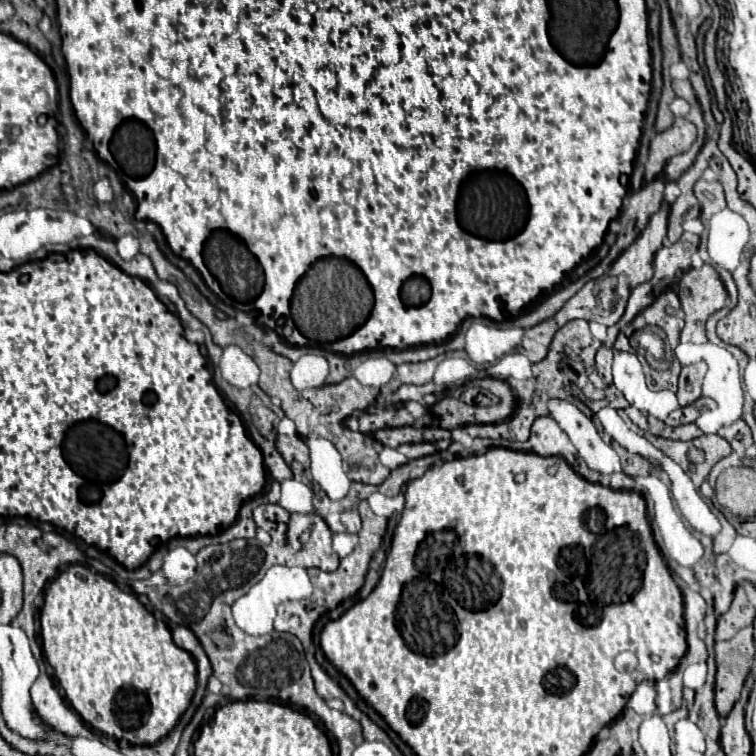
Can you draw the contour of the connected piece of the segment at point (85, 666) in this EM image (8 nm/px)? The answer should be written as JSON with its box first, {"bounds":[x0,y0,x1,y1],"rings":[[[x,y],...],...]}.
{"bounds":[40,566,196,746],"rings":[[[66,566],[56,580],[52,580],[44,592],[44,606],[40,610],[40,638],[42,638],[42,650],[44,650],[44,656],[48,660],[48,664],[54,668],[54,676],[58,678],[70,706],[80,714],[80,718],[90,724],[92,728],[96,728],[98,732],[106,734],[106,736],[112,736],[112,738],[118,738],[118,740],[126,740],[130,742],[132,746],[146,746],[146,744],[154,744],[158,742],[160,738],[164,738],[180,720],[180,716],[184,714],[184,710],[190,706],[190,700],[194,696],[194,690],[196,690],[196,664],[194,664],[194,658],[178,648],[174,642],[172,642],[172,636],[170,636],[170,630],[168,626],[154,618],[154,614],[150,614],[142,604],[140,600],[136,598],[136,594],[132,592],[124,592],[120,590],[118,586],[114,586],[114,582],[106,580],[102,574],[86,568],[86,566]]]}

